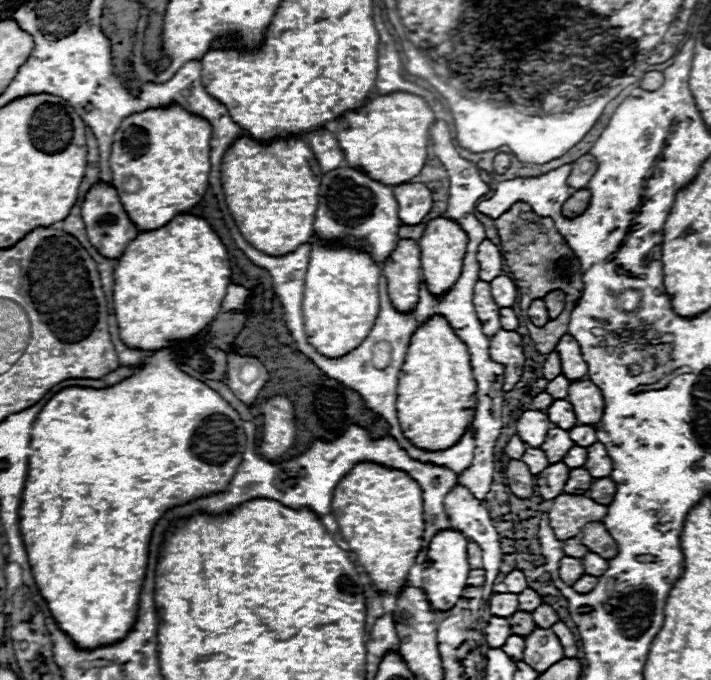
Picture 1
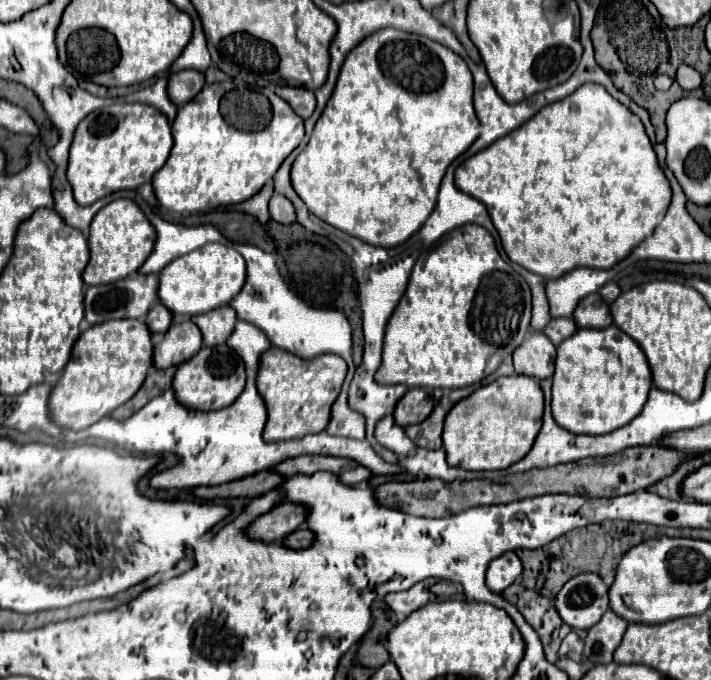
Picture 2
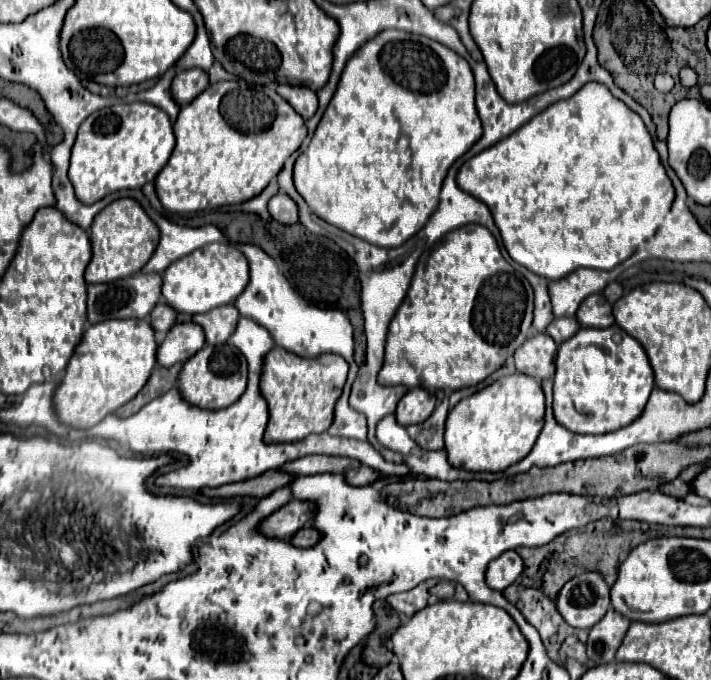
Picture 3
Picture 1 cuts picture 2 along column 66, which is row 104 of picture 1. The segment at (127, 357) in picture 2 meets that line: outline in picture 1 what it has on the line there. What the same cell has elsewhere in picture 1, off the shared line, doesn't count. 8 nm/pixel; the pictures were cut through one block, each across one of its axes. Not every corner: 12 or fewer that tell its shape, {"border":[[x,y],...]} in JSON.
{"border":[[408,92],[346,112],[348,166],[382,184],[424,168],[434,112]]}

